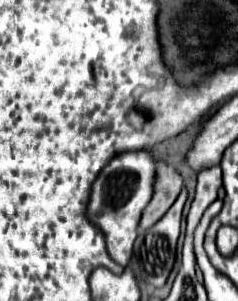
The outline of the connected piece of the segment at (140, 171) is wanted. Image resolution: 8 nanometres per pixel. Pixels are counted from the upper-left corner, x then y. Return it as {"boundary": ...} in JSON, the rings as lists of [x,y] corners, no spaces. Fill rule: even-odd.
{"boundary":[[[144,150],[116,154],[92,182],[86,216],[98,230],[102,230],[106,238],[108,256],[120,266],[128,266],[132,244],[138,236],[136,230],[138,230],[142,210],[150,202],[152,184],[154,184],[154,158],[150,152]]]}

